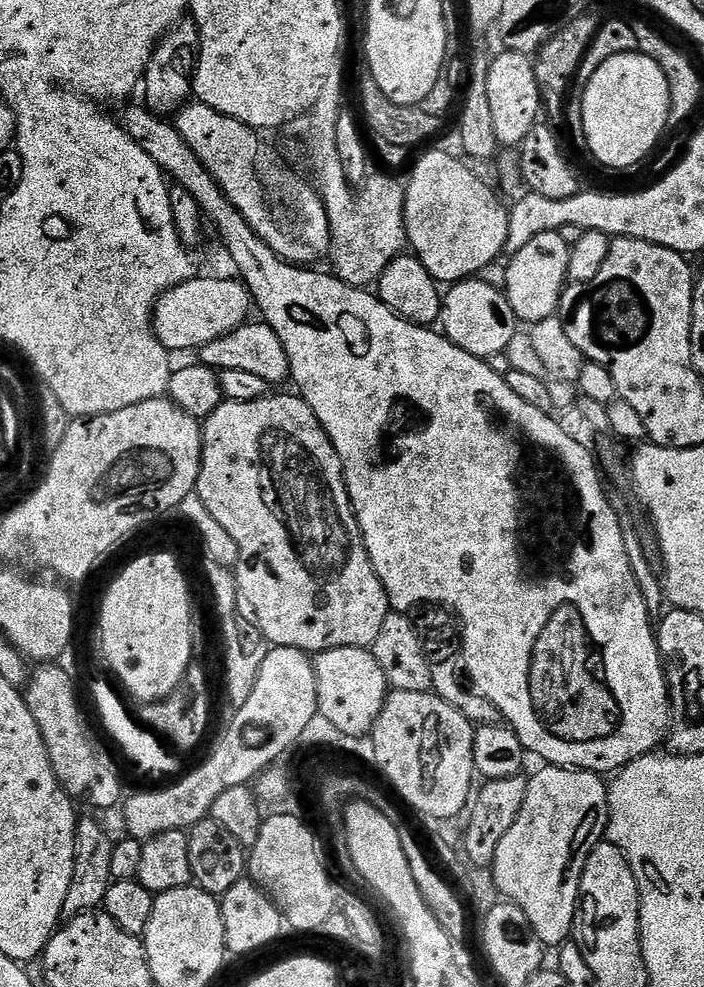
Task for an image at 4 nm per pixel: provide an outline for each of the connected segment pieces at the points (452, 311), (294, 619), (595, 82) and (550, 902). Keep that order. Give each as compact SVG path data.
M469 278L451 285L443 293L439 327L442 335L454 346L474 354L479 360L491 361L492 356L503 357L511 340L518 334L518 321L505 293L484 278Z
M269 394L258 398L254 402L238 402L237 400L224 400L203 421L202 431L204 445L202 446L202 462L200 473L196 483L196 493L201 496L202 502L210 514L218 520L219 525L237 543L240 560L236 566L236 586L245 605L252 607L256 615L255 627L259 628L260 635L269 645L278 648L297 648L309 654L334 650L335 648L367 648L371 649L373 642L378 637L378 630L382 622L390 612L388 595L378 578L378 574L372 568L368 557L368 551L364 545L364 537L360 534L360 525L356 522L356 511L348 497L348 491L344 485L344 471L342 462L326 434L326 430L318 422L314 410L304 401L299 394L292 396L275 396Z
M639 50L606 58L594 70L582 102L588 152L608 168L632 168L659 142L664 128L669 127L669 114L670 86L654 58Z
M544 766L541 769L541 772L531 773L528 789L526 790L526 802L522 802L522 810L518 814L514 826L510 826L510 834L506 834L506 838L502 838L491 870L492 876L496 880L496 889L500 892L501 897L505 901L518 905L522 910L522 914L526 914L526 918L532 927L532 932L539 938L541 944L545 946L551 946L551 944L559 946L565 943L572 935L572 923L576 917L576 899L580 896L580 875L584 869L586 858L594 850L594 846L601 843L602 837L606 832L608 822L608 784L603 775L595 772L582 772L578 768Z

